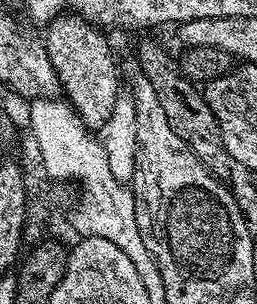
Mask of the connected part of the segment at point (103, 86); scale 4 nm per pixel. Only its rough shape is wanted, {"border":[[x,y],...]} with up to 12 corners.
{"border":[[57,18],[43,41],[64,97],[90,131],[123,86],[108,40]]}

